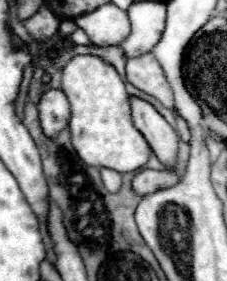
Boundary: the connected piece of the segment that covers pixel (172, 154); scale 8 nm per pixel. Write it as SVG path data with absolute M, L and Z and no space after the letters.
M131 96L131 114L135 128L145 136L157 158L173 168L177 160L177 132L173 126L147 102Z

